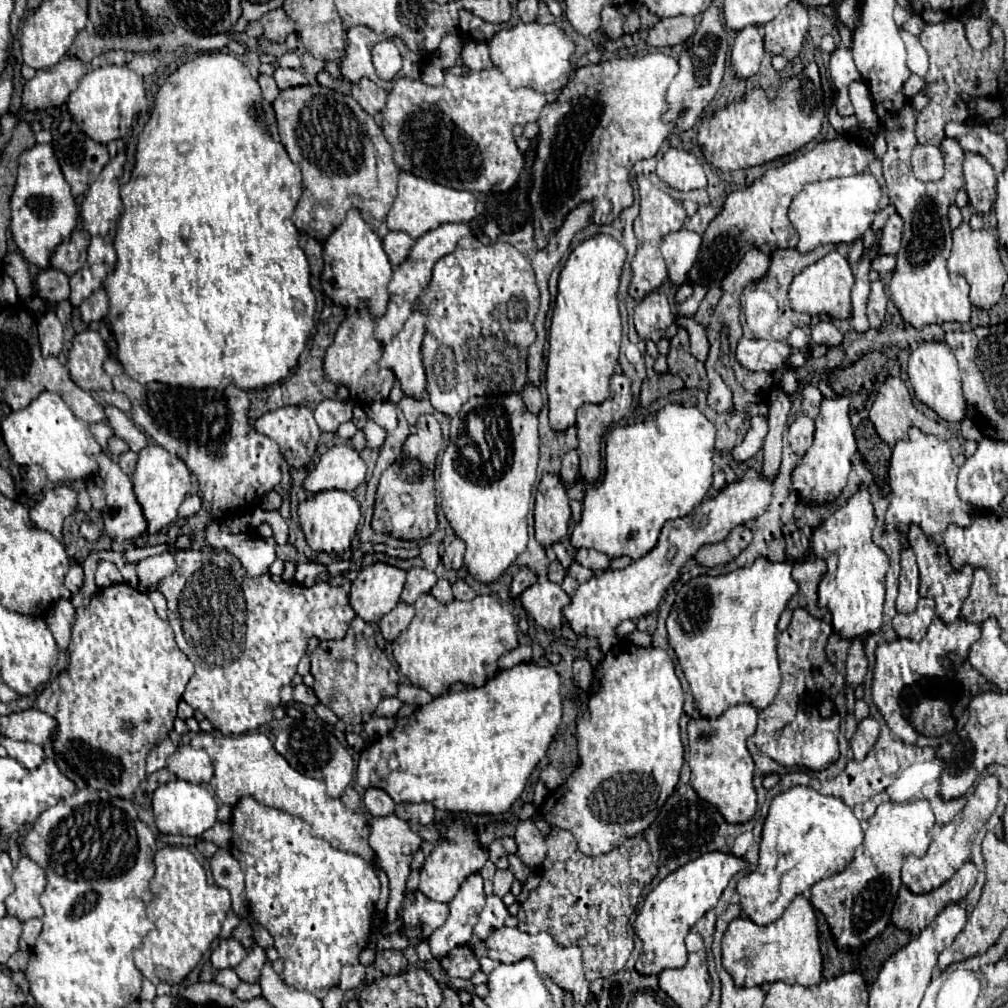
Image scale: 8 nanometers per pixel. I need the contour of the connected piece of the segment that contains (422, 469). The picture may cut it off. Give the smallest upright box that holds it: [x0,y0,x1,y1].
[371,414,443,540]

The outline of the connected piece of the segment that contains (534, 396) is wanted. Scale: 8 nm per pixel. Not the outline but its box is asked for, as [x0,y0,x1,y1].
[523,384,543,414]

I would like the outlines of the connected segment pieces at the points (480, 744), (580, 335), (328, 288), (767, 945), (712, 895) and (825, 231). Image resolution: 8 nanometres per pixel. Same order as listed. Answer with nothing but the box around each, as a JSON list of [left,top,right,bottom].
[[357,662,561,814],[547,234,627,430],[321,208,391,318],[723,894,823,986],[635,850,749,974],[789,174,881,252]]

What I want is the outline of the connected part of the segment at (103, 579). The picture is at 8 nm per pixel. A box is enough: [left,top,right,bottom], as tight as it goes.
[95,562,123,588]

